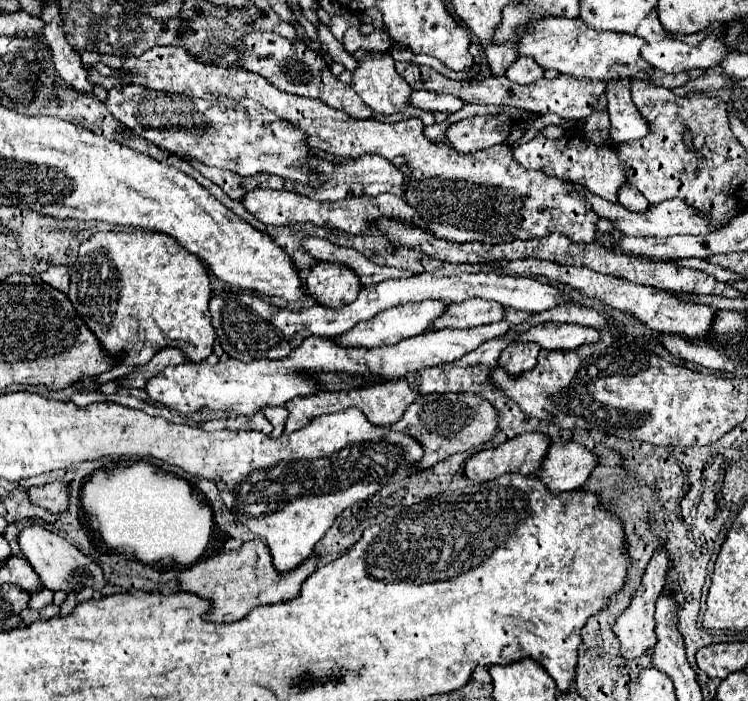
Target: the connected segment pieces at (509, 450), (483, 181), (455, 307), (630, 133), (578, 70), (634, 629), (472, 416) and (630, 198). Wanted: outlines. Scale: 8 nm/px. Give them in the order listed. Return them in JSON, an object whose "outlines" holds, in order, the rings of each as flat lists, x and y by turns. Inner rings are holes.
{"outlines":[[[522,433,522,435,518,435,518,437,510,439,510,441,494,447,494,449,478,451,478,453,470,455,466,459,466,463,464,463,462,473,470,481,476,481,476,483,490,481,490,479,496,479,496,477,500,477,504,473,518,473,518,471,520,471,520,475,534,475,538,471,538,467,540,467,542,457,546,455,548,447,550,447,550,439,546,435,542,435,542,433]],[[154,47,146,53,142,53,140,57,128,57,128,59,112,57,112,55,98,55,94,51,82,51,80,57,82,57,82,65,88,71,88,81,92,85,100,85,104,89,112,89,118,83,136,83,136,85,144,85,144,87,154,87,158,91,186,93,186,95,194,95,194,97,208,95,214,91,230,95,234,99,248,97,248,99,258,101,268,111,272,111,278,119,302,129,306,133,306,145,312,151,328,153,328,155,342,157,342,159,348,159,348,157,358,159,358,157,368,155,368,153,380,155,384,159,404,155,406,165,410,169,408,179,406,179,406,187,404,187,404,199,406,199,406,203,410,203,410,207,414,207,418,211,418,215,422,219,426,219,428,229,436,237,450,239,450,241,482,241,488,245,496,245,496,243,510,243,514,239,544,237,544,235,558,231,574,243,592,243,594,241,594,233,596,233,594,223,598,221,598,217,594,215,594,211,590,211,590,203,586,203,586,199,582,199,576,191,566,191,568,181,548,177,542,171,524,169,520,163,514,161,508,145,494,145,494,147,478,151,478,153,458,153,452,147,448,147,448,143,434,143,434,141,426,139,424,137,424,123,416,117,406,119,406,121,398,121,398,123,380,123,376,119,354,119,354,117,346,115,344,111,338,111,338,109,330,107,322,101,282,93,274,85,270,85,266,79,262,79,262,75,254,75,242,67,236,67,236,65,234,67,204,65,198,59,194,59,182,47],[96,63,110,65,110,69,118,71,120,75,118,77,104,77,94,69]],[[470,299,462,303,450,303,448,309,434,319,430,325,430,331,440,329,470,329,478,325,496,323,504,317,504,307,494,301,484,299]],[[616,77,606,85,610,137,614,143,642,139,650,131,630,97,630,79,634,77]],[[548,17,534,25,534,31,528,31,518,41,518,57,532,57,542,69,556,69,562,75,590,81,610,81,614,75,638,75,650,73,652,67,640,57,644,41,634,35,610,33,610,31,588,31,582,19,562,19]],[[658,549,652,557,652,561,648,563,646,567,646,573,642,577,642,583,640,587,636,589,634,593,634,599,632,603,628,605,628,609,618,617,616,625,614,625,614,635,618,637,620,641,620,657,622,659,636,659,640,657,646,649,654,647,656,643,656,633,654,633,654,605,656,605,656,599,658,595,662,593,662,587,664,587,664,573,666,573,666,555,662,555,662,549]],[[430,393,430,395,418,395,418,399,406,409,402,419,394,425,390,425,392,431,406,433,414,437,422,449,424,455,416,463,416,469,428,469,434,463,460,453,468,451,472,447,478,447,486,441,490,441,498,427,498,413,496,409,476,393]],[[624,185,618,189,618,203,630,211,646,211,646,207,650,205,650,203,646,203,644,195,630,185]]]}

